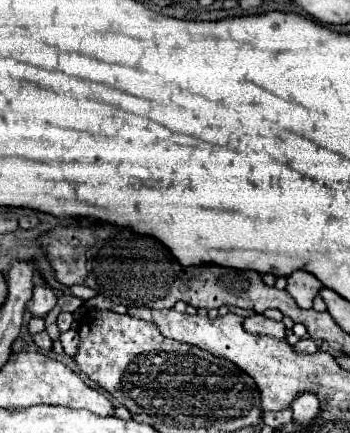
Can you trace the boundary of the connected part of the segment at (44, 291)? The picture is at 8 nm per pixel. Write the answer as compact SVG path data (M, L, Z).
M36 286L34 288L34 296L28 302L28 310L32 312L32 316L40 316L44 318L56 304L56 296L52 292L52 288L48 286Z

